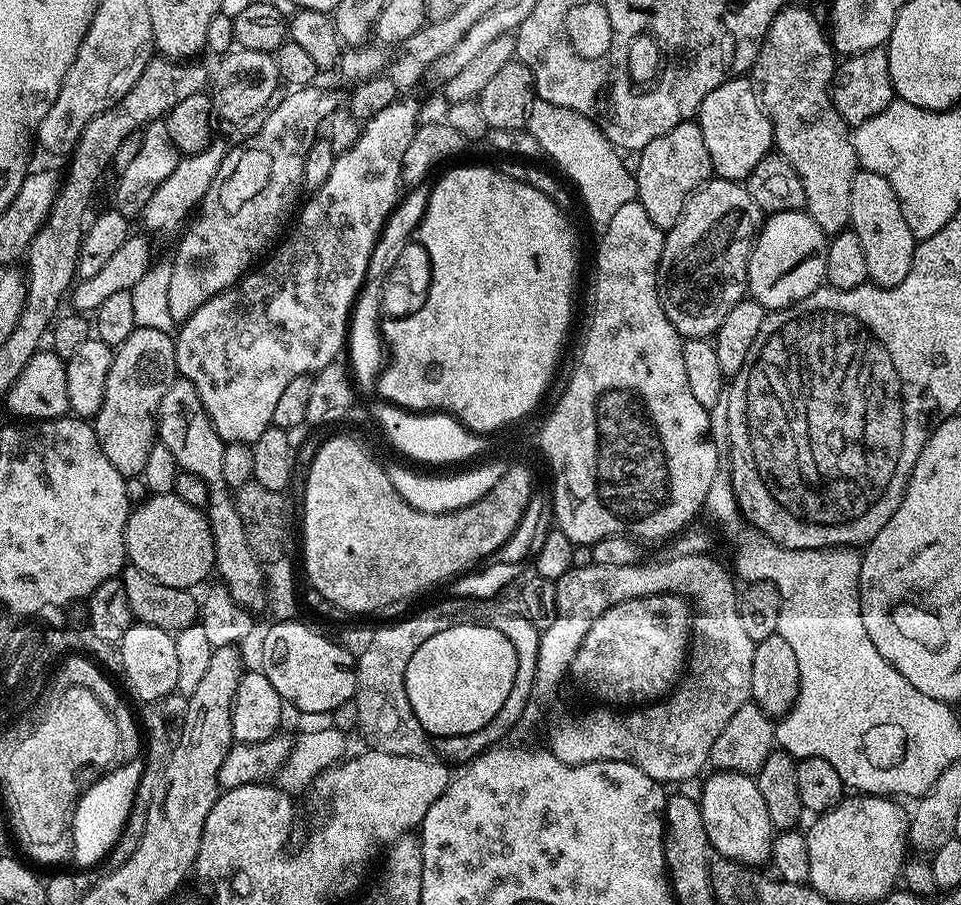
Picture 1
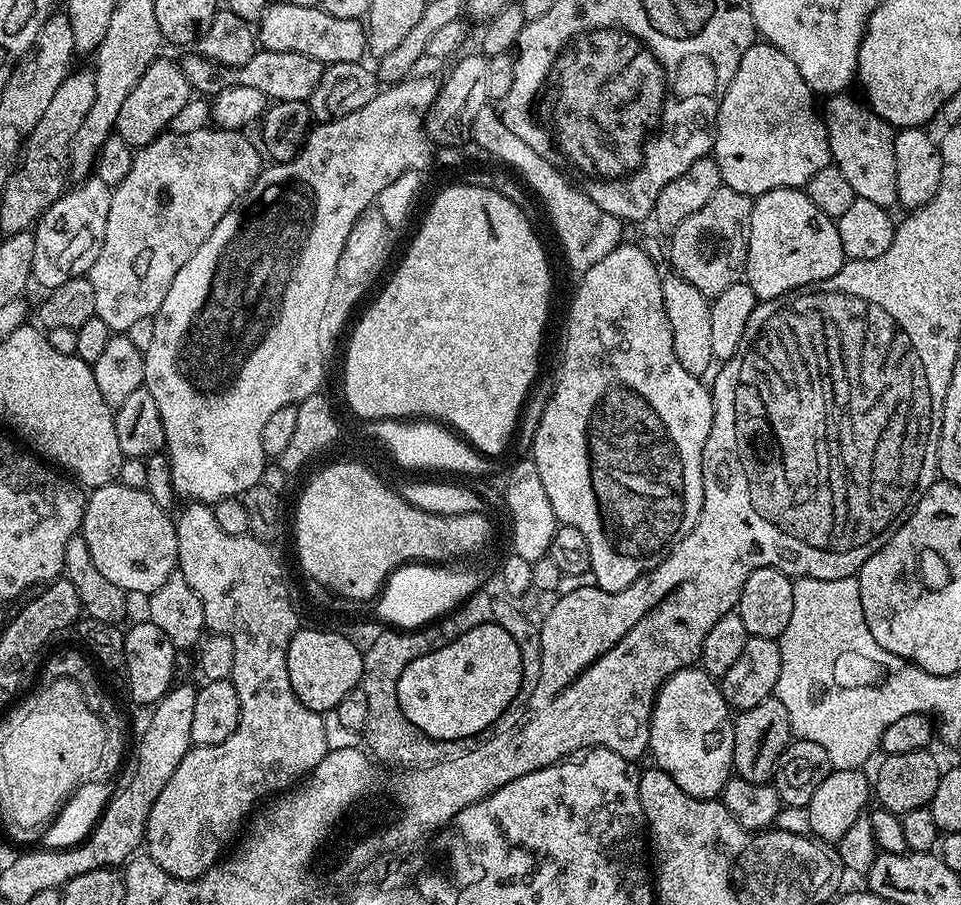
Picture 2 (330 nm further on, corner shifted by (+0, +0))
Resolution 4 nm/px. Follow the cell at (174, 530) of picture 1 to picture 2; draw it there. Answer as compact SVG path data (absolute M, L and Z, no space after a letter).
M117 482L91 489L84 501L82 535L90 550L90 558L94 558L94 566L98 566L98 574L114 582L114 586L123 588L125 593L150 594L158 590L158 586L162 586L162 582L166 582L172 572L177 571L178 534L175 519L169 509L158 506L158 502L154 502L154 498L150 498L150 494L143 488L122 486Z

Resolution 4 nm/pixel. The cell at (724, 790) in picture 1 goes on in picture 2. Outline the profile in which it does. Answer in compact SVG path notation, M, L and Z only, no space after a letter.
M693 666L691 668L683 668L675 672L669 680L664 682L656 694L656 701L652 707L652 716L648 720L650 726L650 738L648 739L648 752L653 756L655 767L660 768L666 774L670 774L670 778L674 778L674 782L678 782L678 786L686 794L690 794L694 798L702 798L703 800L714 800L719 797L720 791L726 786L726 782L732 779L734 769L732 759L734 758L734 726L732 725L734 716L730 711L727 702L724 700L724 693L720 691L720 685L713 677L709 676L703 668Z

